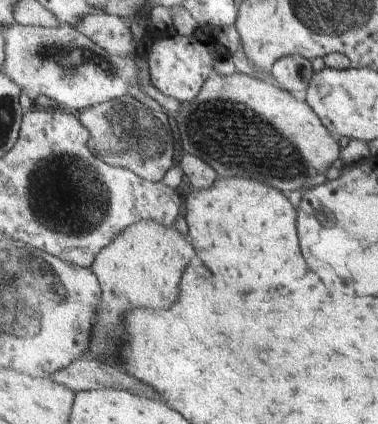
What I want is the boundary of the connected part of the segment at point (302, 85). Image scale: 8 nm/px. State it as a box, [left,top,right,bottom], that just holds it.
[273,56,315,92]

